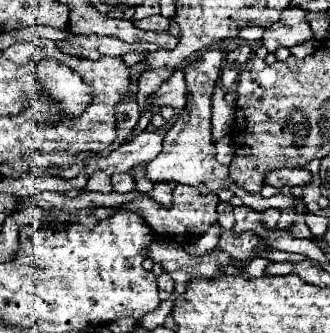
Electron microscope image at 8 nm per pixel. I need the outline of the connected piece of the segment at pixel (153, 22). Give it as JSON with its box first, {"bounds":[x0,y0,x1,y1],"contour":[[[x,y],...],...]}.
{"bounds":[132,16,168,32],"contour":[[[146,16],[146,18],[142,18],[142,20],[132,20],[134,22],[134,26],[138,26],[138,28],[142,28],[142,30],[154,30],[154,32],[164,32],[164,30],[168,30],[168,18],[164,18],[164,16]]]}

